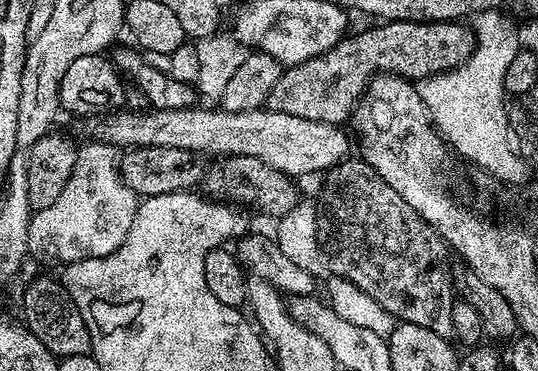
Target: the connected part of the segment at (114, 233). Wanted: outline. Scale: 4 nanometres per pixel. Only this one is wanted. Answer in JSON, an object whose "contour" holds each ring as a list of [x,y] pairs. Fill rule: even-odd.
{"contour":[[[89,141],[89,145],[79,146],[73,174],[67,180],[62,195],[50,207],[31,214],[28,252],[40,261],[57,261],[57,266],[63,267],[82,259],[98,259],[110,255],[118,251],[118,247],[122,247],[122,239],[126,239],[126,234],[130,232],[130,223],[134,223],[141,198],[124,182],[120,171],[121,150],[104,141]]]}

